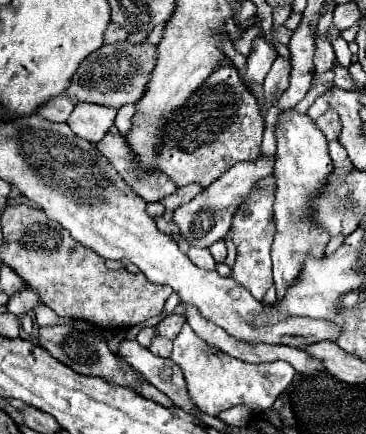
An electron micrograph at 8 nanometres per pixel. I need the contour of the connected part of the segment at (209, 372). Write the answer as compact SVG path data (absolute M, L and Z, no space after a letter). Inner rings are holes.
M185 324L181 334L173 340L171 360L175 364L179 364L183 370L187 390L189 390L193 404L209 416L217 416L219 412L229 410L239 404L245 406L251 414L261 414L273 406L279 392L283 392L295 376L295 370L287 362L249 364L249 362L237 360L237 358L209 346L205 340L201 340L191 330L189 324Z

